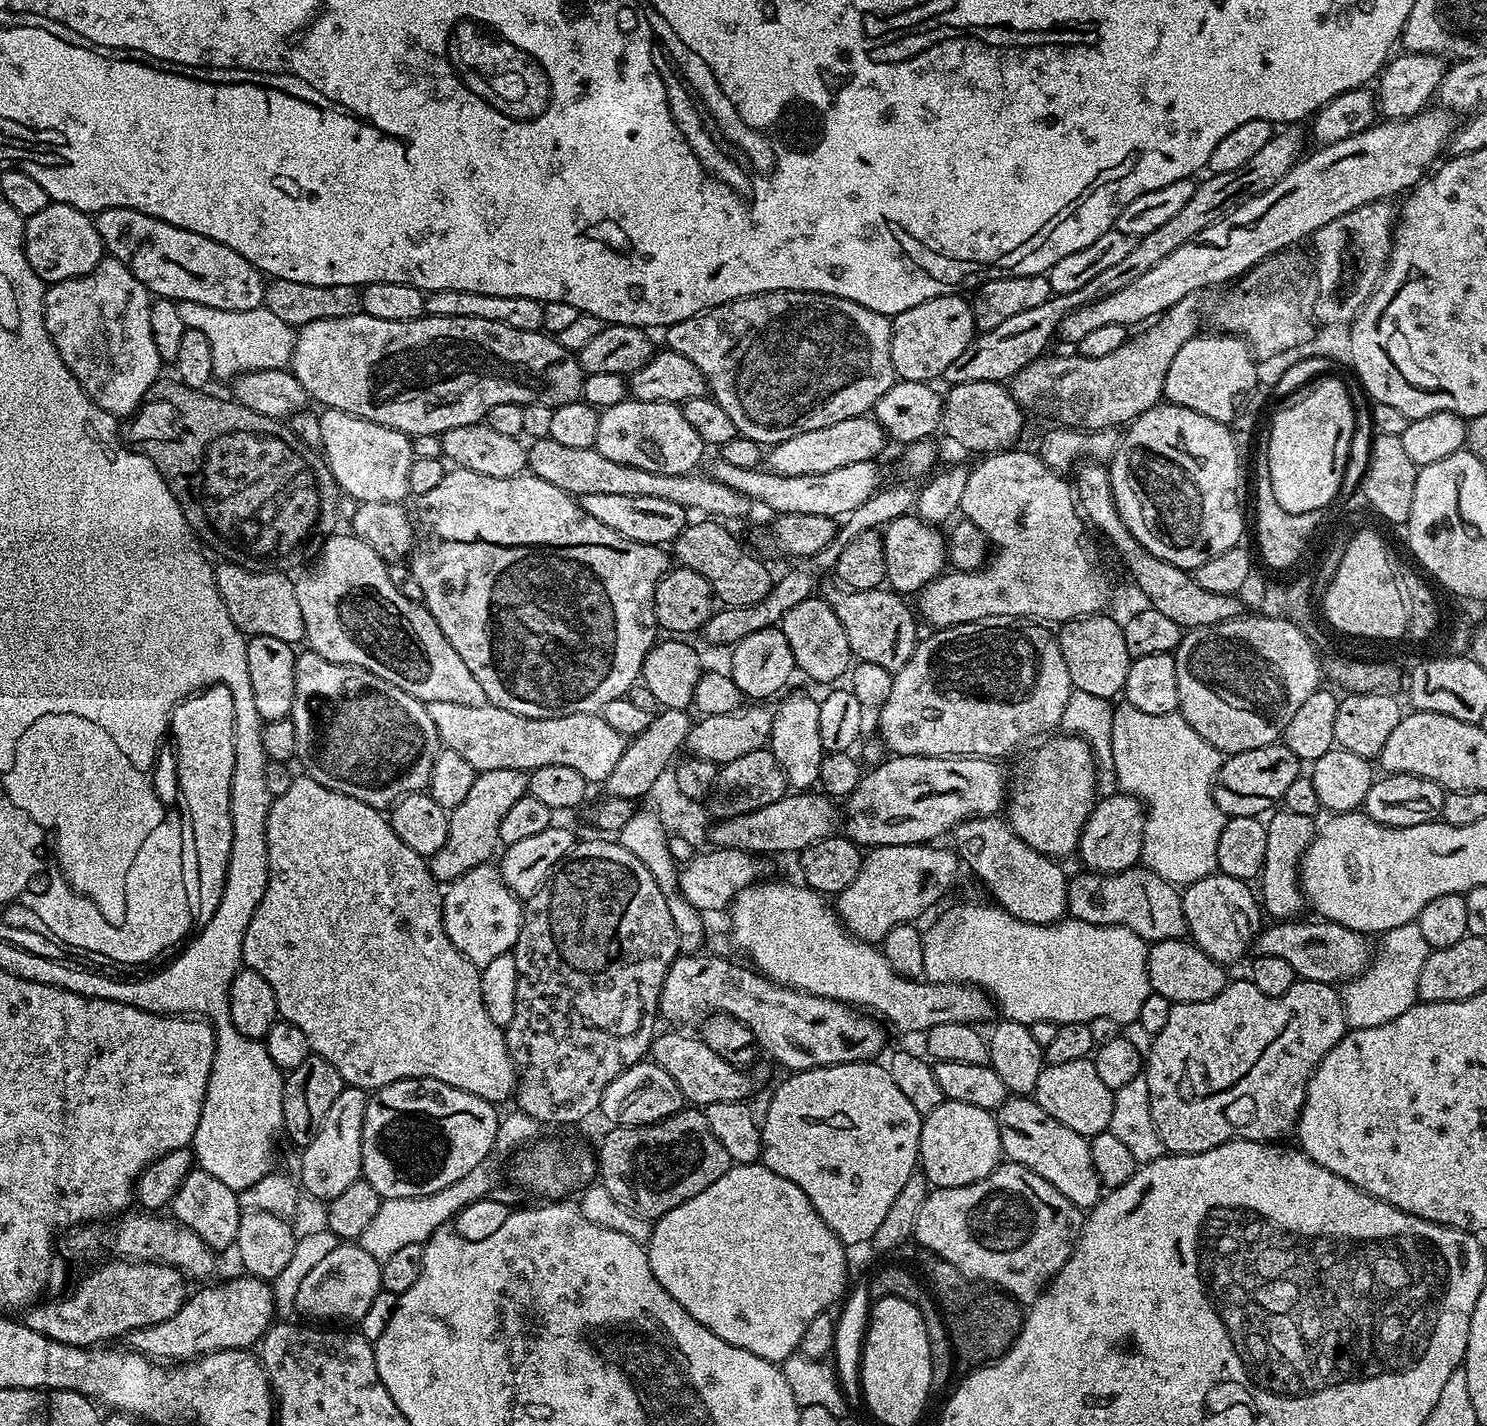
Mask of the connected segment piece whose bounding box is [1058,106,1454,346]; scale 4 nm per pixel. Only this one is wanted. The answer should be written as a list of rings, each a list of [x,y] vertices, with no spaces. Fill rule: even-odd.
[[[1432,106],[1419,112],[1417,116],[1407,116],[1404,120],[1385,119],[1350,138],[1342,138],[1342,142],[1317,147],[1315,149],[1317,152],[1309,151],[1308,160],[1307,156],[1297,160],[1296,165],[1286,174],[1286,178],[1278,182],[1278,186],[1270,186],[1270,190],[1250,198],[1242,206],[1218,218],[1218,222],[1206,226],[1202,234],[1178,246],[1178,250],[1166,254],[1166,258],[1162,258],[1162,262],[1158,262],[1154,270],[1146,270],[1146,274],[1130,282],[1130,286],[1125,286],[1098,302],[1090,302],[1086,306],[1078,306],[1078,310],[1070,310],[1070,314],[1066,314],[1066,318],[1062,318],[1060,323],[1059,339],[1064,339],[1072,346],[1079,346],[1082,338],[1086,338],[1086,334],[1091,334],[1102,326],[1115,324],[1133,326],[1132,324],[1140,323],[1143,325],[1159,317],[1170,306],[1174,306],[1174,302],[1186,298],[1186,294],[1212,290],[1215,284],[1224,284],[1227,280],[1229,282],[1239,280],[1245,272],[1250,271],[1254,265],[1262,263],[1268,256],[1299,245],[1296,244],[1299,240],[1307,241],[1319,228],[1334,222],[1334,218],[1342,218],[1342,214],[1350,214],[1350,210],[1373,204],[1376,200],[1388,200],[1399,192],[1407,193],[1425,179],[1429,169],[1441,159],[1454,131],[1452,119],[1454,116],[1451,111],[1440,106]]]

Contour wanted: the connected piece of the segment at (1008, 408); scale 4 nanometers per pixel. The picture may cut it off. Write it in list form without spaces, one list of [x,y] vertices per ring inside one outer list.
[[[962,382],[943,393],[942,432],[956,444],[979,454],[1006,452],[1017,447],[1024,432],[1025,409],[1000,382]]]

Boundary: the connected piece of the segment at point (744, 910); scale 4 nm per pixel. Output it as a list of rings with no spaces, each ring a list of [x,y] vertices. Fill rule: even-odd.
[[[772,880],[769,884],[757,882],[743,888],[730,905],[732,912],[732,936],[736,944],[753,960],[755,971],[767,976],[775,984],[785,984],[787,988],[797,988],[815,996],[825,996],[846,1004],[856,1010],[863,1010],[879,1018],[885,1025],[897,1028],[900,1032],[920,1032],[942,1026],[942,1022],[958,1022],[984,1026],[987,1020],[995,1021],[998,1016],[996,1001],[982,988],[974,984],[949,984],[947,982],[928,982],[920,978],[900,976],[886,962],[879,947],[863,940],[857,940],[836,915],[835,907],[828,904],[823,895],[812,891],[803,883],[779,884]]]

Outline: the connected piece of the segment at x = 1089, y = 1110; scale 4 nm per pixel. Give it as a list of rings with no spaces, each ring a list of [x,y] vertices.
[[[1085,1058],[1045,1066],[1042,1074],[1038,1074],[1034,1099],[1038,1106],[1042,1106],[1042,1110],[1046,1110],[1046,1114],[1050,1114],[1050,1118],[1058,1118],[1062,1126],[1070,1126],[1070,1130],[1078,1135],[1091,1138],[1108,1131],[1112,1093],[1113,1089],[1108,1088],[1102,1078],[1098,1078],[1095,1063]]]

